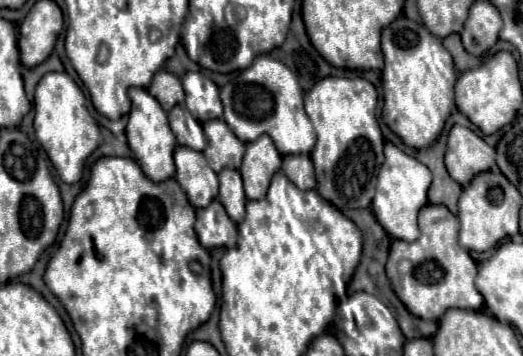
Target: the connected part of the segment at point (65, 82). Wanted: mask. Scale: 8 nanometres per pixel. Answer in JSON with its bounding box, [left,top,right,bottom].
[35,72,101,184]

